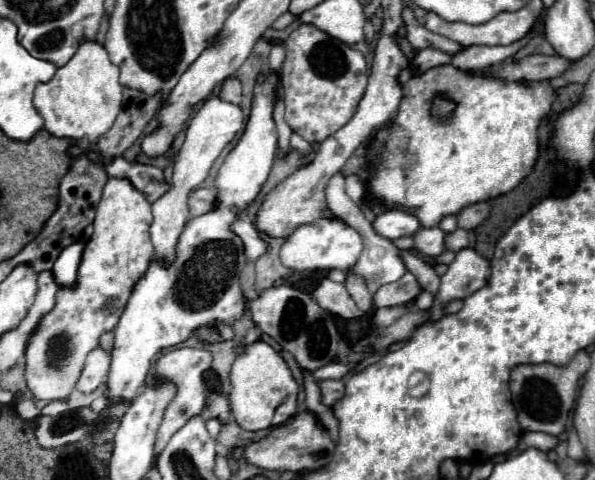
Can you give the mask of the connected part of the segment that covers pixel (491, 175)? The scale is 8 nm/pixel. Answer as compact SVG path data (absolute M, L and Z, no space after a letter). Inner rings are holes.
M453 65L433 67L419 77L411 77L407 83L403 83L399 115L391 121L391 125L379 131L371 147L377 163L377 173L369 181L371 191L387 209L415 211L423 227L433 227L445 215L455 215L459 209L471 203L487 201L515 189L519 181L531 173L539 157L537 129L541 119L549 113L553 99L555 91L547 81L497 81L493 77L469 75L461 69L455 69ZM433 93L449 93L449 97L457 101L457 113L453 113L453 121L433 121L433 117L429 117L429 97L433 97Z

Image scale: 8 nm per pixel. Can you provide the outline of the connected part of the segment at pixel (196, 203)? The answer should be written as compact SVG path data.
M195 189L191 191L189 195L189 201L187 201L187 207L189 207L189 217L197 217L205 211L209 211L213 207L213 201L215 201L215 189Z

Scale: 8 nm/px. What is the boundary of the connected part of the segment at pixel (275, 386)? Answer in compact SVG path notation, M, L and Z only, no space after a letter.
M253 341L237 355L231 369L229 403L235 421L247 431L281 425L297 413L297 381L285 359L269 343Z

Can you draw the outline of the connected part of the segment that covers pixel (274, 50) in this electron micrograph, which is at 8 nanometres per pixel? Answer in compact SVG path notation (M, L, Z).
M275 43L271 47L271 55L269 55L269 67L271 71L279 71L281 65L283 65L283 59L285 59L285 49L281 43Z

